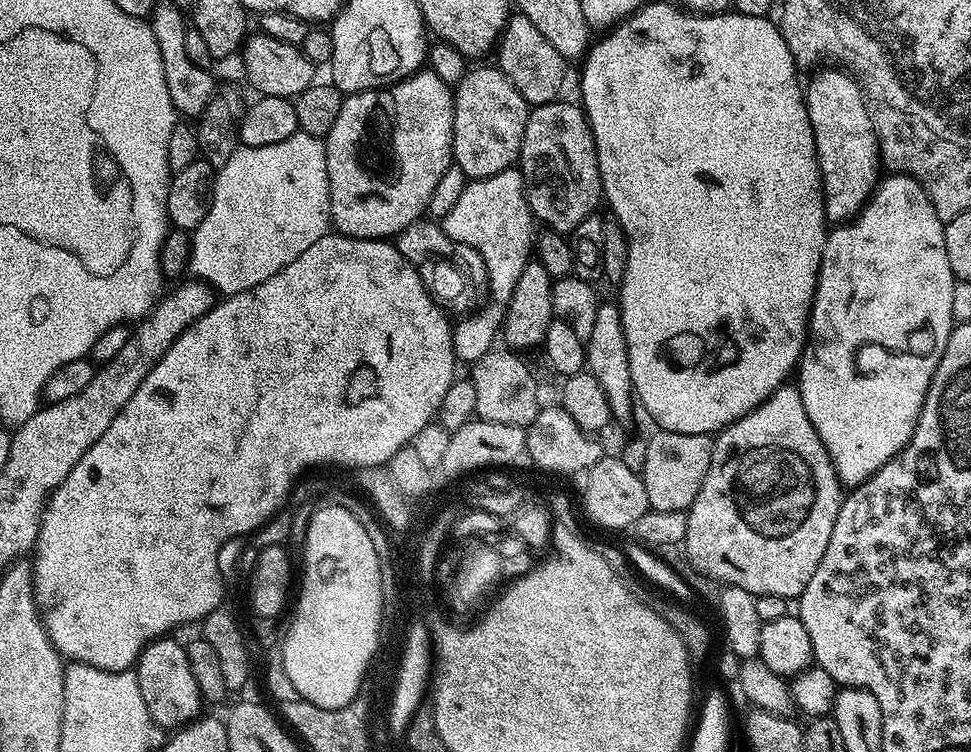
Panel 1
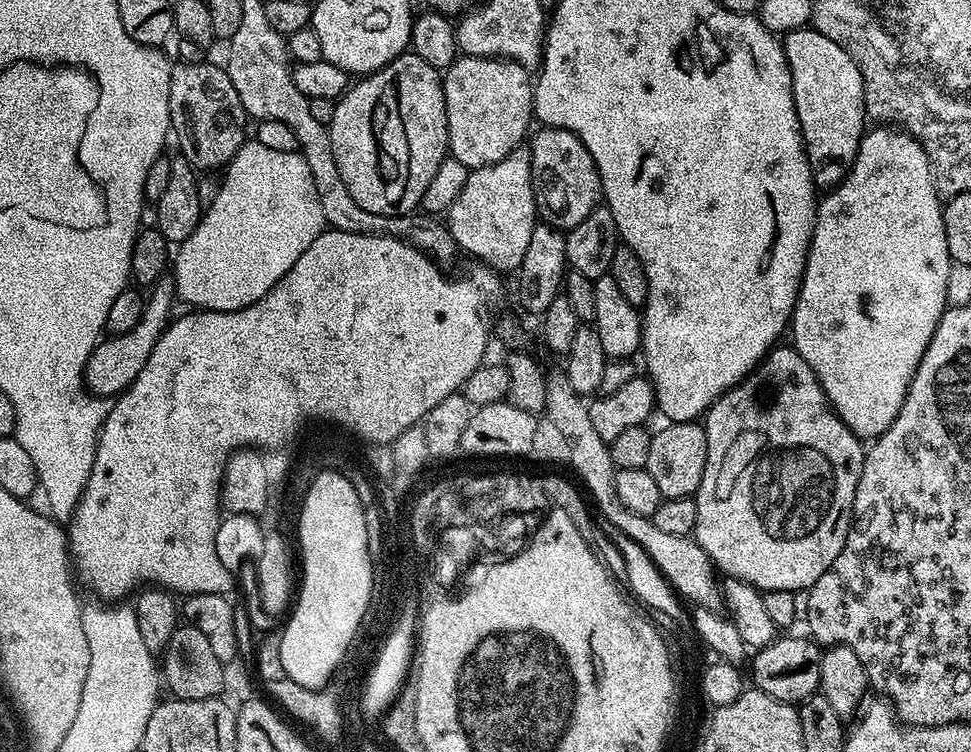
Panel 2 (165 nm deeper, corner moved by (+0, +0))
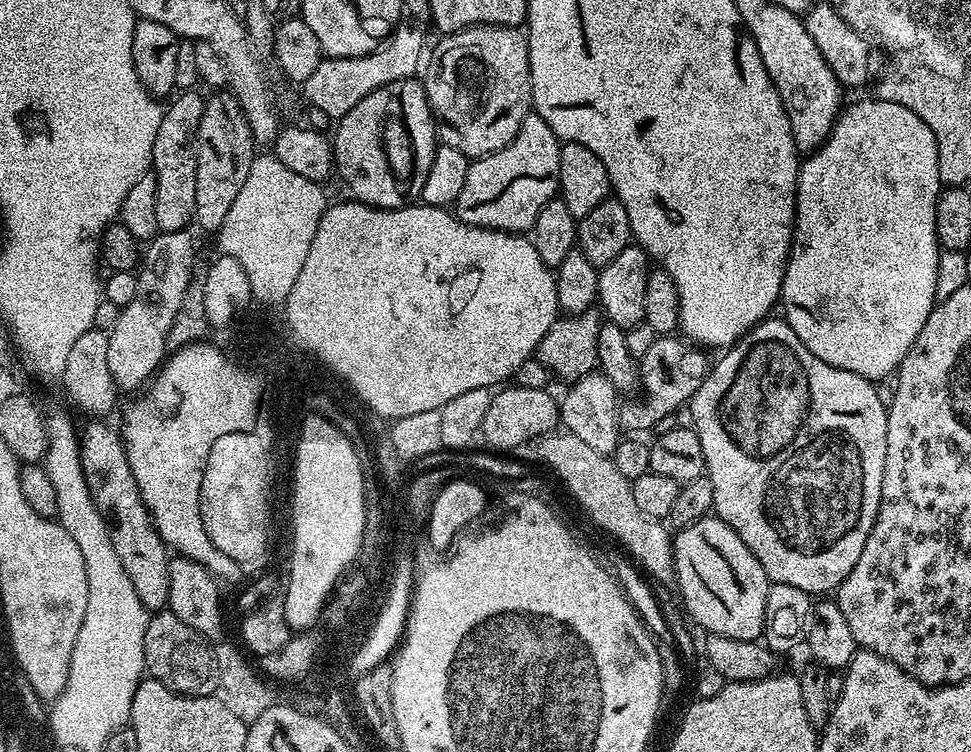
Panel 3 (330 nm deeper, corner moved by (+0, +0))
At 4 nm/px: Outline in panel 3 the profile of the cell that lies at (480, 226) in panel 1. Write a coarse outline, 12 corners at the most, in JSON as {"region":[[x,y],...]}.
{"region":[[530,114],[469,163],[456,217],[527,233],[557,195],[561,143]]}

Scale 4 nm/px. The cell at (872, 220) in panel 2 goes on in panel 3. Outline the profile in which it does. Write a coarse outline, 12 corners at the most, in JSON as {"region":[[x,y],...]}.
{"region":[[843,109],[801,163],[783,319],[891,377],[936,307],[930,126]]}

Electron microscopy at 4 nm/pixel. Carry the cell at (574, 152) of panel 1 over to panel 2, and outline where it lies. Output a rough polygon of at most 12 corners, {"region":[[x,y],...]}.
{"region":[[570,130],[530,140],[536,214],[567,230],[601,203],[590,150]]}

